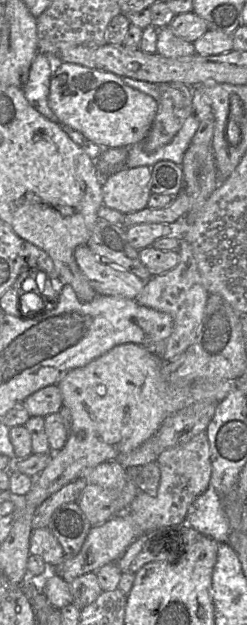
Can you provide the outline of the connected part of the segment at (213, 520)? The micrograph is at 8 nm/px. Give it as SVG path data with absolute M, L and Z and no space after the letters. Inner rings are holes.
M211 485L189 506L184 524L218 543L227 542L231 532L222 499Z

